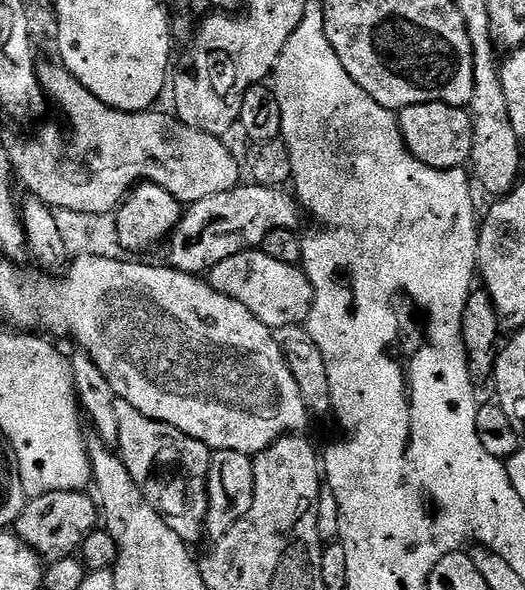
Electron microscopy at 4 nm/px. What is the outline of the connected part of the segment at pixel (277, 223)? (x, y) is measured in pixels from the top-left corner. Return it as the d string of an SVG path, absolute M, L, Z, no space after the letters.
M240 184L224 194L200 199L184 209L177 229L167 241L168 267L204 275L214 266L243 251L258 249L267 234L279 229L298 229L301 207L296 197L280 188Z

